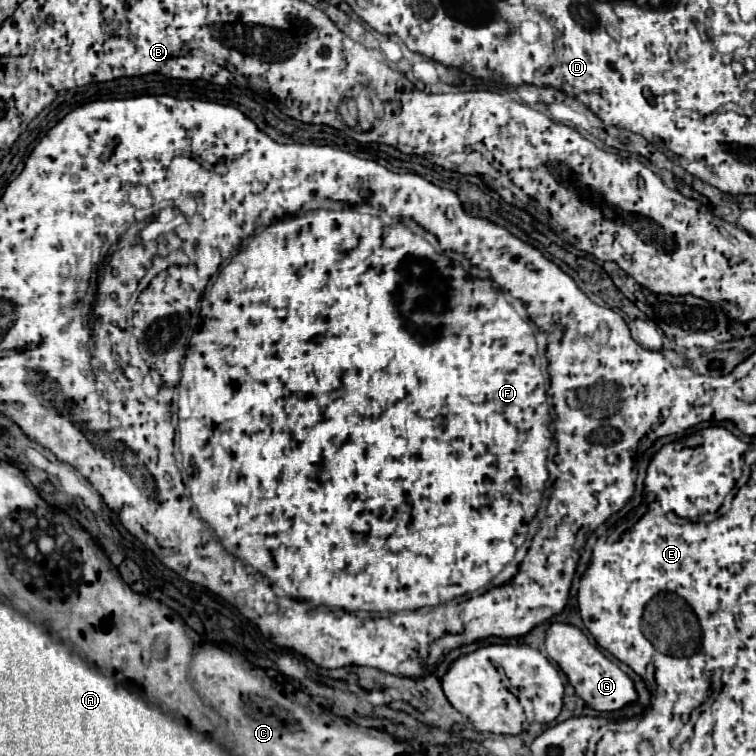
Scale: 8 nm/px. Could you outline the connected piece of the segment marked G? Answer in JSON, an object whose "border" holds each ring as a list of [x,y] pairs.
{"border":[[[552,623],[546,633],[546,653],[552,661],[560,665],[570,685],[576,689],[576,693],[584,699],[584,703],[590,709],[618,711],[638,699],[634,681],[616,663],[606,659],[602,650],[600,651],[598,647],[590,643],[588,637],[578,627],[564,625],[564,623]]]}

